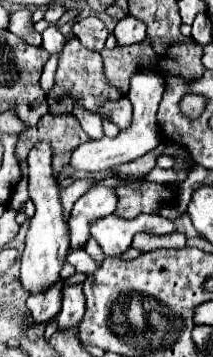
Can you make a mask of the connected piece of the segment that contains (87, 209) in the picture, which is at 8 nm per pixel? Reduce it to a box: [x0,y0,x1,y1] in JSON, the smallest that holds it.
[69,187,117,251]

